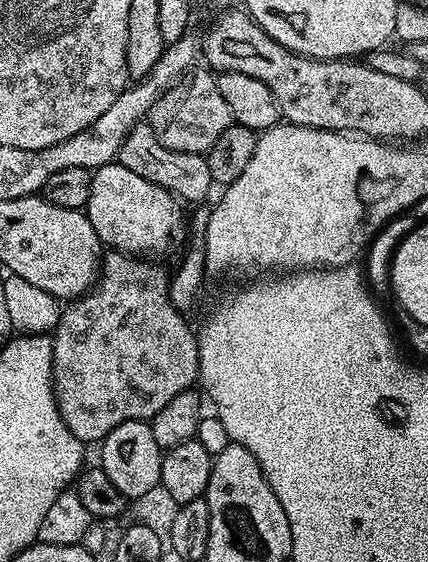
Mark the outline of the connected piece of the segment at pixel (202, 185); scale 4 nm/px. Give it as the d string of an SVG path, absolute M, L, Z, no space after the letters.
M147 122L136 124L125 138L125 142L121 142L117 163L125 166L125 170L133 170L133 174L141 174L141 178L161 186L183 202L203 200L210 194L211 188L213 189L206 155L169 150L161 146L161 142L157 142L157 134L153 134L150 123Z

